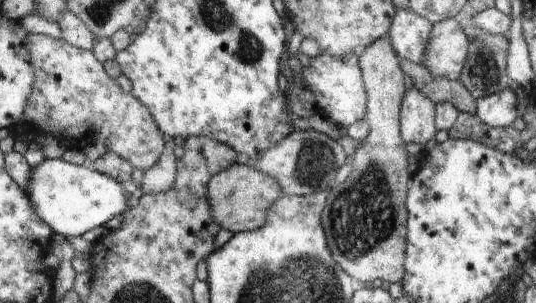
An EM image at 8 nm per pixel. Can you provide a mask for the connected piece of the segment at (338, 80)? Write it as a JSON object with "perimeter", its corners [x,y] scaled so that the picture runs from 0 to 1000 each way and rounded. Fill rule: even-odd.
{"perimeter":[[[597,175],[578,191],[573,221],[563,228],[567,274],[590,320],[595,376],[606,393],[623,396],[632,419],[649,422],[662,399],[679,393],[685,366],[683,294],[668,188],[666,178],[644,178],[638,191],[623,191]]]}

